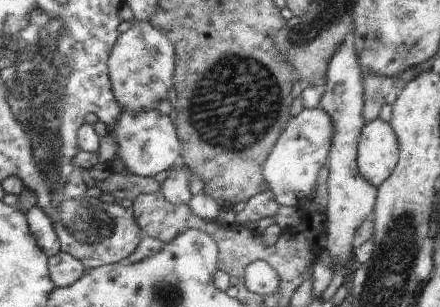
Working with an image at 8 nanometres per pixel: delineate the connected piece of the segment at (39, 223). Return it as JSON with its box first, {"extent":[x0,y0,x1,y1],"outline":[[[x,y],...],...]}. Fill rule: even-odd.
{"extent":[25,205,61,257],"outline":[[[33,205],[25,214],[30,233],[42,251],[48,257],[60,252],[61,245],[54,231],[52,220],[43,212],[43,209]]]}

